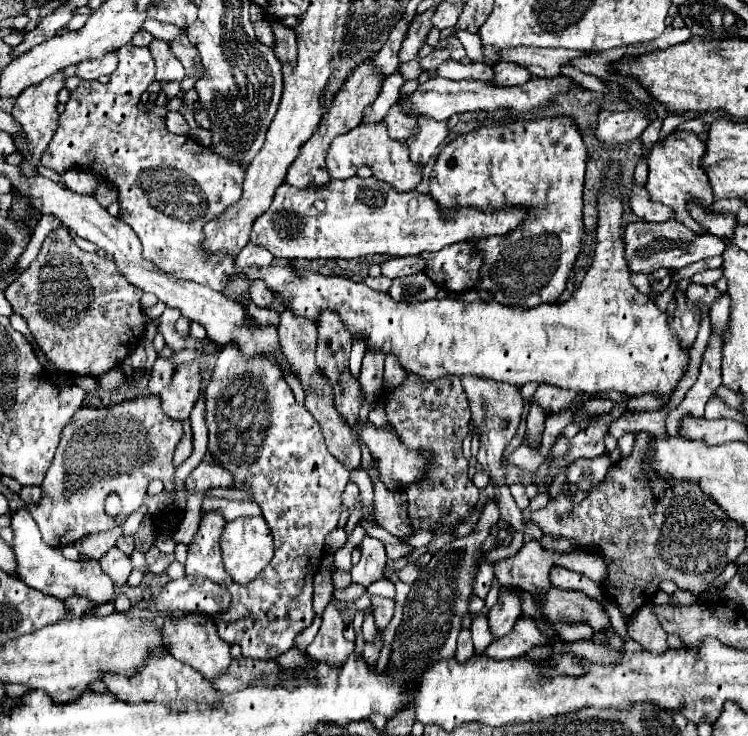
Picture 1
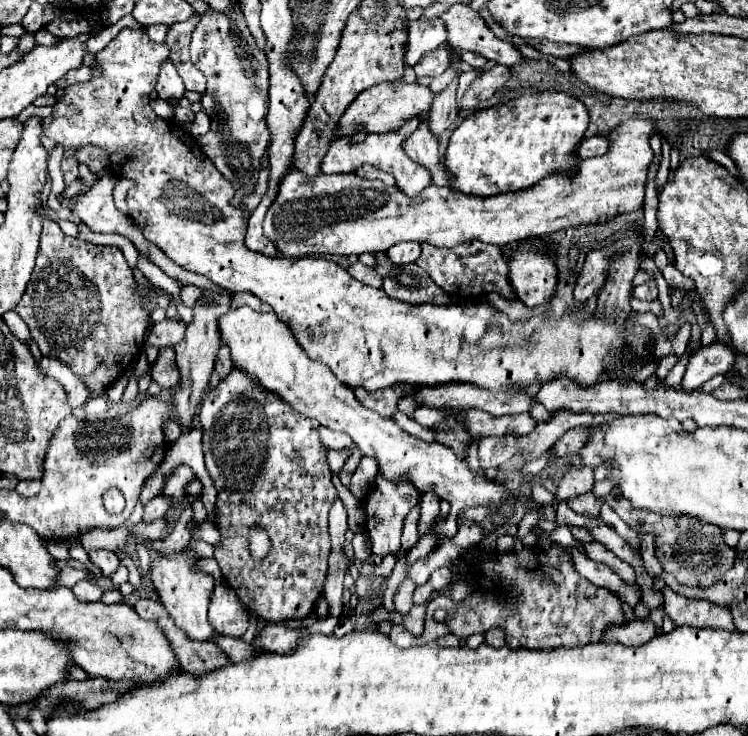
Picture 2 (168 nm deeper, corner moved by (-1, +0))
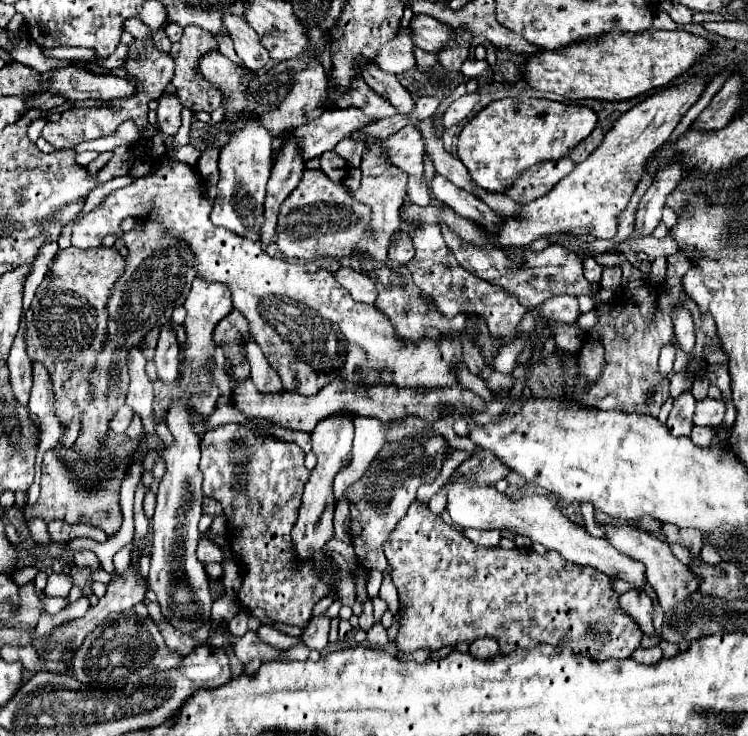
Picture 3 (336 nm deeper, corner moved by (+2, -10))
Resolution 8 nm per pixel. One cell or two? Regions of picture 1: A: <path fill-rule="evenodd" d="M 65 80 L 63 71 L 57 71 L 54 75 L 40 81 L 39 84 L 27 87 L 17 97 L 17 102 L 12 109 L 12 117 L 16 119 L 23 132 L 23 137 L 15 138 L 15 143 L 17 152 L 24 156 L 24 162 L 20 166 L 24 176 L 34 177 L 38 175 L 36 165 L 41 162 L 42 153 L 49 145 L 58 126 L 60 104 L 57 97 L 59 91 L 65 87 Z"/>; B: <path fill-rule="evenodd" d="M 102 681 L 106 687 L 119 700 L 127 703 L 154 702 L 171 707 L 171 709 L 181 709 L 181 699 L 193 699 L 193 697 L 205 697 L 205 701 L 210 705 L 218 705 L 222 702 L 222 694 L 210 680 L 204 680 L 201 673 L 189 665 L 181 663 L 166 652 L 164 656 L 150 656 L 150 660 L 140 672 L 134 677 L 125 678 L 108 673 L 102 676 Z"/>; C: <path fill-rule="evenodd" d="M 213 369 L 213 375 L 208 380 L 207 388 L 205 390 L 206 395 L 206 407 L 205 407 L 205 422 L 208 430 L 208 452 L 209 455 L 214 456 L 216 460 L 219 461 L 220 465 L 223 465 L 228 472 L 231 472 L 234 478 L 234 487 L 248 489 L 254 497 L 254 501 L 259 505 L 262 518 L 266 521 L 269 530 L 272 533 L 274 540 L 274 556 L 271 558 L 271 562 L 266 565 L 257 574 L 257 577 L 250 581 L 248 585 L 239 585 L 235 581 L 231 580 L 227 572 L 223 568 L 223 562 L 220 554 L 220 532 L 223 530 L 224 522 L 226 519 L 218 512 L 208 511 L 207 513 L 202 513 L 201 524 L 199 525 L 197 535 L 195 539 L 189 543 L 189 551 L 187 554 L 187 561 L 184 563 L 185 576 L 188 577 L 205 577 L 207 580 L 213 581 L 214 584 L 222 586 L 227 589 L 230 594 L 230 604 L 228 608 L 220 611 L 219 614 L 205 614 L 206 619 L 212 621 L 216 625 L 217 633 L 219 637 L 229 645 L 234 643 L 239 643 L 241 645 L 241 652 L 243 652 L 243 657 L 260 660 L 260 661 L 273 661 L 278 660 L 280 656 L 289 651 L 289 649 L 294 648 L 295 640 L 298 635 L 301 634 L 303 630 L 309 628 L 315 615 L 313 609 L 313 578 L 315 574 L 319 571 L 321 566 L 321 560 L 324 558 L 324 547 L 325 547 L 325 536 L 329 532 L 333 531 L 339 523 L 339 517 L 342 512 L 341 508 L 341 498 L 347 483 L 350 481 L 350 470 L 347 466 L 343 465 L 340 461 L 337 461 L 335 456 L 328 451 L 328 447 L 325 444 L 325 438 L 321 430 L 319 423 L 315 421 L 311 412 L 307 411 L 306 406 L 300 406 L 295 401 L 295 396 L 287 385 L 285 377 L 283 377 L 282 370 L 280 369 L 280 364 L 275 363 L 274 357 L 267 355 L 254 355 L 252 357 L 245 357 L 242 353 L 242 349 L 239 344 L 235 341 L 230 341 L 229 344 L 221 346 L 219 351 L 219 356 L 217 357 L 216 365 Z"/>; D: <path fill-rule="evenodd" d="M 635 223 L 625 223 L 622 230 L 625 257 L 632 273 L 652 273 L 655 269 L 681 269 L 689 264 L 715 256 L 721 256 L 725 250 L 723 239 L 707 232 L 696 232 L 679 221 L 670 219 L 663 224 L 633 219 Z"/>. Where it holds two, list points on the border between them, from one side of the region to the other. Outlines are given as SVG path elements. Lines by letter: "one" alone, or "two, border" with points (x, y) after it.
A: one
B: one
C: one
D: one

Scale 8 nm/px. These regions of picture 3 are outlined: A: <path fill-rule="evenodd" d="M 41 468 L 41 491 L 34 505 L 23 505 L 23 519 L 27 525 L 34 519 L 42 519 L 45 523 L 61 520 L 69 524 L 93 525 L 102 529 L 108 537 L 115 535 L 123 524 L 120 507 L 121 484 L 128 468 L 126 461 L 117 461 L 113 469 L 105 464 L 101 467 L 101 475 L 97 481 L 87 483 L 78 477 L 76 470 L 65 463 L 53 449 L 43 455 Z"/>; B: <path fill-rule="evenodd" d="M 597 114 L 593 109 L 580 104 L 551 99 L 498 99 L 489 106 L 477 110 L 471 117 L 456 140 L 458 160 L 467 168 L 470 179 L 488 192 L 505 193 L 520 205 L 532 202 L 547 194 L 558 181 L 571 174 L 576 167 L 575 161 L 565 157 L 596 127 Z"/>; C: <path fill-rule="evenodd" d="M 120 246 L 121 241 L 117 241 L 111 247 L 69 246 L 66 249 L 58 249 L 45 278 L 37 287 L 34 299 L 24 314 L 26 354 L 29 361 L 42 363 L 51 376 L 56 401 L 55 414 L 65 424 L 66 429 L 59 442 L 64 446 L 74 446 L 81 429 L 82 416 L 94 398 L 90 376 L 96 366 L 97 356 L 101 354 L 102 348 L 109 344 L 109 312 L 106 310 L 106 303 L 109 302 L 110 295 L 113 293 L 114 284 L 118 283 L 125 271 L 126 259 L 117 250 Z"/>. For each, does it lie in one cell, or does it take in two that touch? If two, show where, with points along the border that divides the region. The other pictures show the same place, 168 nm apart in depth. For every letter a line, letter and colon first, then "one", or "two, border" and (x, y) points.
A: one
B: two, border (564, 157), (562, 156), (553, 161), (536, 162), (527, 168), (505, 192)
C: one

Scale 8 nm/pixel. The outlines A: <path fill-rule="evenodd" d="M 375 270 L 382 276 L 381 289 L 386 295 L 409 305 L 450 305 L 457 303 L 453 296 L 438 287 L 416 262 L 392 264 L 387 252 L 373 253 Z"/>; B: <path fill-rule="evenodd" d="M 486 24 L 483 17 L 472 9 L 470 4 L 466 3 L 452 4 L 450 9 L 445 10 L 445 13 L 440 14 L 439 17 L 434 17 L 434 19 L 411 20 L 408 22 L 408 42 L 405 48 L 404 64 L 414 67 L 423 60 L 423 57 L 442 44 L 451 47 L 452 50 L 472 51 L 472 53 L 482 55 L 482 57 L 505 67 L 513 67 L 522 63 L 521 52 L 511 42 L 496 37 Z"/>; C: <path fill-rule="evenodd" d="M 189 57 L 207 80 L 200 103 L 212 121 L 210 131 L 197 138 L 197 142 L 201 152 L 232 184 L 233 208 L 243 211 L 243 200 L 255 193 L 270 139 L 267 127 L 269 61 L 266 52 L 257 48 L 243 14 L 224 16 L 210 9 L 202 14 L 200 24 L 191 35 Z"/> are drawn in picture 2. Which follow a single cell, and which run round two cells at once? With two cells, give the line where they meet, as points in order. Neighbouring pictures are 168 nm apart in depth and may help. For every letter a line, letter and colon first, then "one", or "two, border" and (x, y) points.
A: one
B: two, border (439, 17), (446, 33), (445, 43)
C: one

